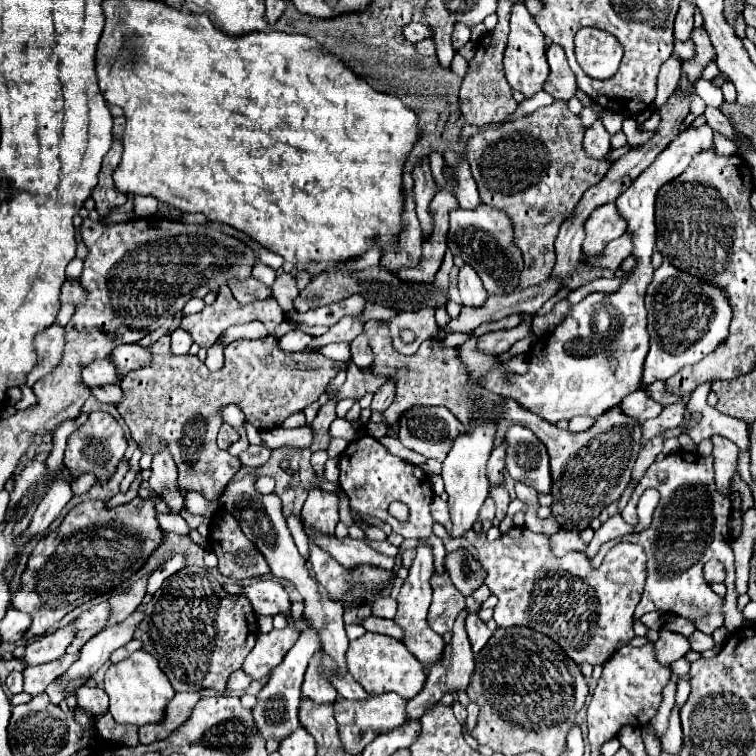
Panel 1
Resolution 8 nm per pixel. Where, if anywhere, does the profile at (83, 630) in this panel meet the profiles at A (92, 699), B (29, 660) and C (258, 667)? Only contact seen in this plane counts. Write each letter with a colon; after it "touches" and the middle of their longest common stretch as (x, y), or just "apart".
A: apart
B: touches (71, 639)
C: apart

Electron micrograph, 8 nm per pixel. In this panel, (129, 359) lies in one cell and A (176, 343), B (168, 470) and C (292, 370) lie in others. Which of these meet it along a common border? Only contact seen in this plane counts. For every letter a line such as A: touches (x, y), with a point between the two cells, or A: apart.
A: apart
B: apart
C: touches (142, 366)

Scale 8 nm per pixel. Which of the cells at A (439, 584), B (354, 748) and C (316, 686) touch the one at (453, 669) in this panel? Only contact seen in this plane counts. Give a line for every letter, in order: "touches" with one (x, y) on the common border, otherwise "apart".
A: touches (457, 617)
B: touches (405, 710)
C: apart

